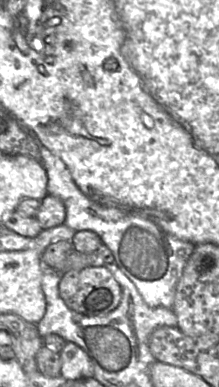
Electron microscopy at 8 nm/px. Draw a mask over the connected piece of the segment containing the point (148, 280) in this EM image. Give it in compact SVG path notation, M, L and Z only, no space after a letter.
M39 146L41 163L48 177L48 194L61 199L66 208L64 224L75 232L90 230L97 233L145 303L151 307L172 309L178 281L195 245L165 233L152 220L135 212L93 201L76 185L66 164L45 146Z

